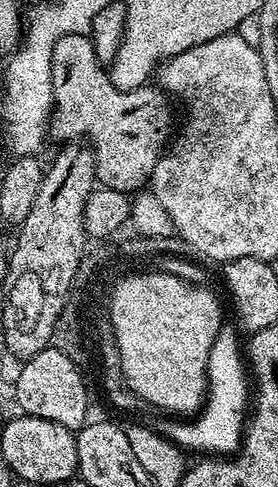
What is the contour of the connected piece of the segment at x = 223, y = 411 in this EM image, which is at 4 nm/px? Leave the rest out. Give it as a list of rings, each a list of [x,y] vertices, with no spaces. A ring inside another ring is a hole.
[[[233,349],[219,351],[212,351],[211,354],[210,367],[219,368],[219,372],[210,373],[209,391],[198,415],[194,418],[163,418],[167,420],[157,424],[158,431],[184,450],[192,448],[195,452],[203,452],[199,454],[234,454],[241,447],[245,435],[245,417],[249,412],[249,380],[243,377],[244,361],[243,364],[239,361]]]

